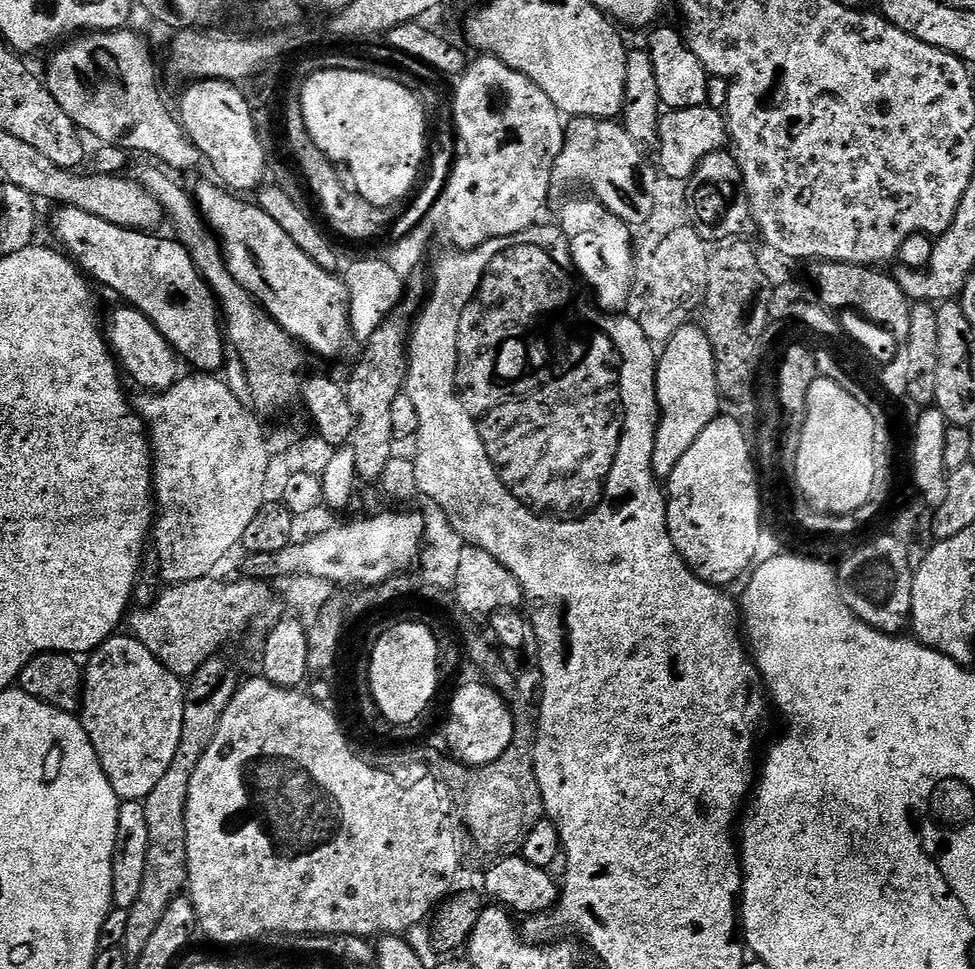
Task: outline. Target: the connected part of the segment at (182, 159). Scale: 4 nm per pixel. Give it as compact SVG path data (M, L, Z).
M132 31L94 32L69 39L51 53L46 87L81 133L89 132L104 144L145 152L145 157L177 168L172 169L177 173L188 172L202 164L200 151L160 93L147 42Z

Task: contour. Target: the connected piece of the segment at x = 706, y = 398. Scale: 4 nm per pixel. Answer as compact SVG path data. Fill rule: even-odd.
M699 323L681 326L663 345L656 362L656 397L660 403L660 422L656 426L656 449L652 469L658 478L671 476L682 454L694 446L698 434L721 415L722 393L716 382L716 359L710 338Z

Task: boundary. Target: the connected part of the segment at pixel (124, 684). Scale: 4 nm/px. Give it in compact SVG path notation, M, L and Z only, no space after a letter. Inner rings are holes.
M117 634L87 657L84 706L78 719L121 802L144 801L170 770L182 738L185 681L174 675L131 634Z

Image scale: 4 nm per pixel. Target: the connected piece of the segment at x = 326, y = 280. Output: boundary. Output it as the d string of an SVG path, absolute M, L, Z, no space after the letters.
M211 182L212 184L200 184L194 188L194 199L196 207L200 210L200 215L203 216L209 228L216 233L224 254L224 259L228 262L230 274L234 274L234 278L241 284L247 292L252 295L262 305L265 312L272 317L276 323L283 326L293 339L304 345L310 352L317 352L320 356L340 356L348 348L348 343L353 343L352 322L350 319L350 289L343 279L339 280L339 275L336 272L327 272L322 266L318 266L318 262L314 262L314 258L310 258L306 254L302 254L302 250L298 250L298 246L294 246L294 238L290 238L290 234L286 234L286 230L282 230L282 226L278 226L278 222L274 222L274 218L270 218L270 214L266 214L260 209L259 203L252 202L247 204L247 199L241 198L237 193L221 186L219 183Z

